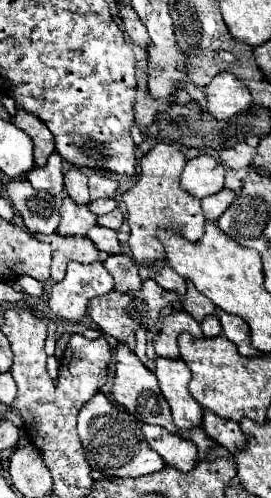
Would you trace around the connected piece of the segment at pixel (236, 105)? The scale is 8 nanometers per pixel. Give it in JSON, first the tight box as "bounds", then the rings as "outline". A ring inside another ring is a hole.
{"bounds":[206,72,252,120],"outline":[[[220,72],[214,76],[214,80],[206,86],[206,98],[208,112],[216,120],[226,120],[248,108],[252,102],[250,90],[230,72]]]}

